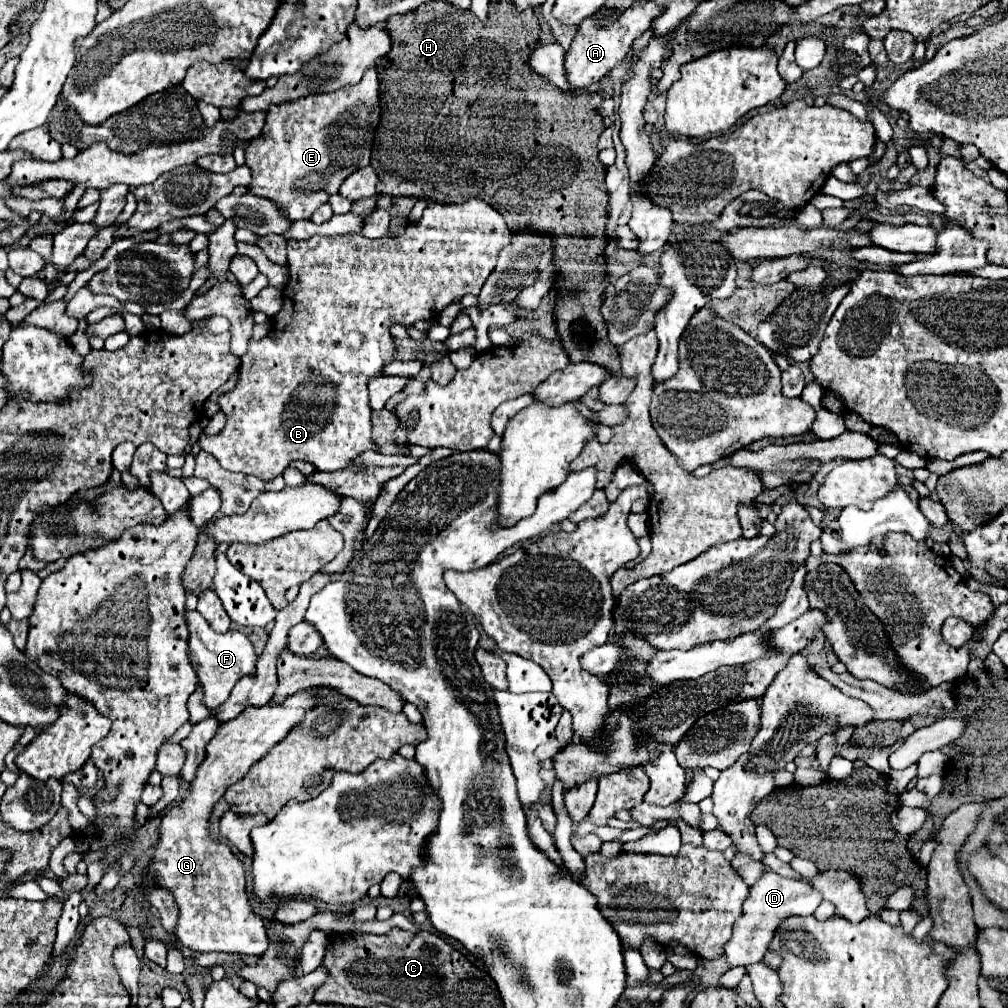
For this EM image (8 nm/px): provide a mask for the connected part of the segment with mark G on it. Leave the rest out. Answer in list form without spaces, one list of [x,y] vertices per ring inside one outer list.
[[[311,686],[287,696],[285,702],[269,700],[261,708],[245,708],[241,716],[223,722],[207,744],[205,764],[197,770],[187,798],[163,816],[161,838],[151,862],[151,876],[171,890],[179,904],[175,936],[185,948],[195,952],[239,952],[255,956],[261,956],[267,950],[267,930],[261,918],[253,914],[245,894],[243,864],[231,854],[229,846],[219,844],[209,836],[209,816],[225,790],[241,780],[251,764],[263,758],[273,744],[281,742],[295,726],[299,726],[325,692],[329,692],[327,686]]]

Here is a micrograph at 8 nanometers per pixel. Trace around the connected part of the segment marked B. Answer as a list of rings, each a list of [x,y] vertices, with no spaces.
[[[467,200],[463,204],[441,204],[433,202],[425,208],[423,218],[419,222],[409,222],[405,226],[405,232],[401,236],[383,236],[377,240],[365,238],[363,234],[345,234],[345,236],[311,236],[307,240],[287,240],[287,258],[289,258],[289,282],[283,288],[283,308],[271,318],[271,332],[261,338],[261,340],[251,340],[249,342],[249,352],[241,358],[241,370],[239,370],[239,380],[233,390],[229,390],[225,396],[221,396],[219,404],[221,410],[227,414],[227,424],[225,428],[215,434],[215,436],[199,436],[201,450],[211,452],[219,464],[225,470],[231,472],[241,472],[241,474],[253,474],[265,482],[275,480],[277,476],[283,474],[283,470],[289,466],[293,460],[307,460],[311,462],[317,470],[333,472],[333,470],[343,470],[347,468],[349,460],[361,454],[363,450],[377,450],[373,440],[371,440],[371,406],[367,400],[367,384],[373,380],[373,376],[381,376],[383,368],[397,358],[397,348],[395,348],[395,338],[391,334],[391,326],[413,326],[417,320],[427,320],[439,316],[443,308],[447,308],[451,302],[461,300],[465,294],[475,294],[479,296],[481,286],[485,284],[487,276],[493,272],[497,264],[499,252],[511,242],[509,228],[503,220],[501,214],[495,212],[489,204],[483,200]]]

